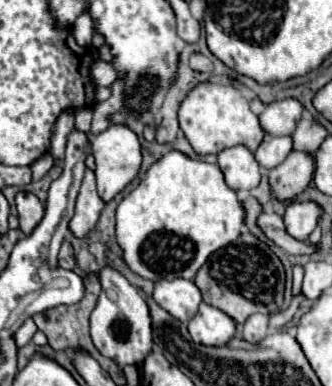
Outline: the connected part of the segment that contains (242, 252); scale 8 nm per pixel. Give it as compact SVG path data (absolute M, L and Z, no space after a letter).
M243 231L237 241L217 249L207 263L197 271L195 285L199 287L203 301L221 309L239 325L253 313L277 313L283 305L285 271L279 257L269 249L267 243Z

